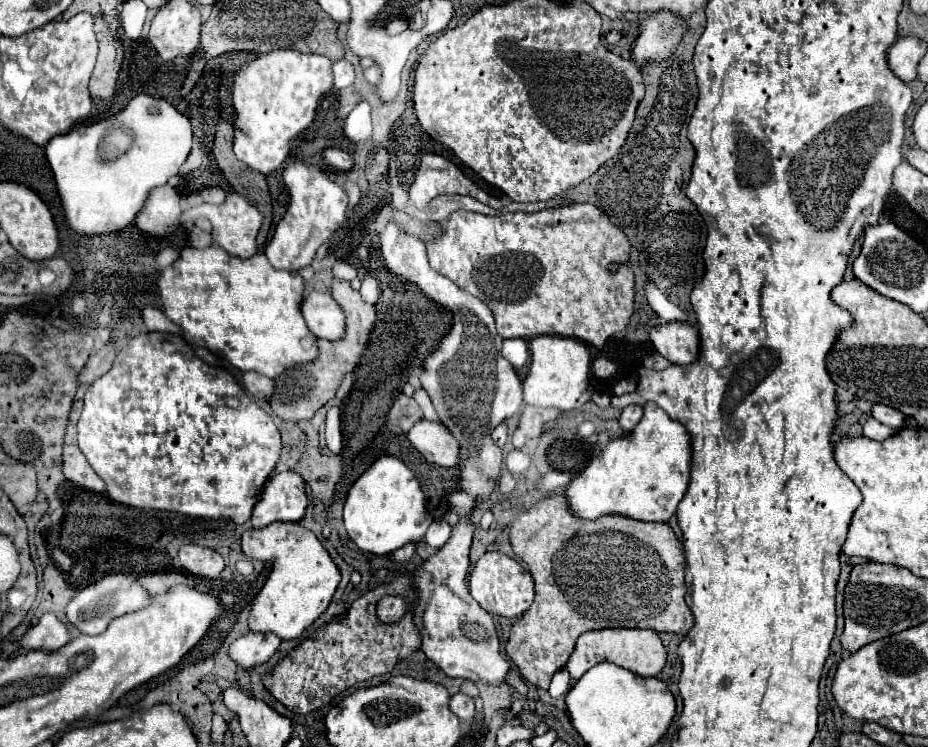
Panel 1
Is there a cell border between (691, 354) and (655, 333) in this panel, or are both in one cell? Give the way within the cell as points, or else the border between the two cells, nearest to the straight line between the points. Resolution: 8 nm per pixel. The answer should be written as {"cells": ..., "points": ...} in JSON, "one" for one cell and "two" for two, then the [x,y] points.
{"cells":"one","points":[[680,354]]}

